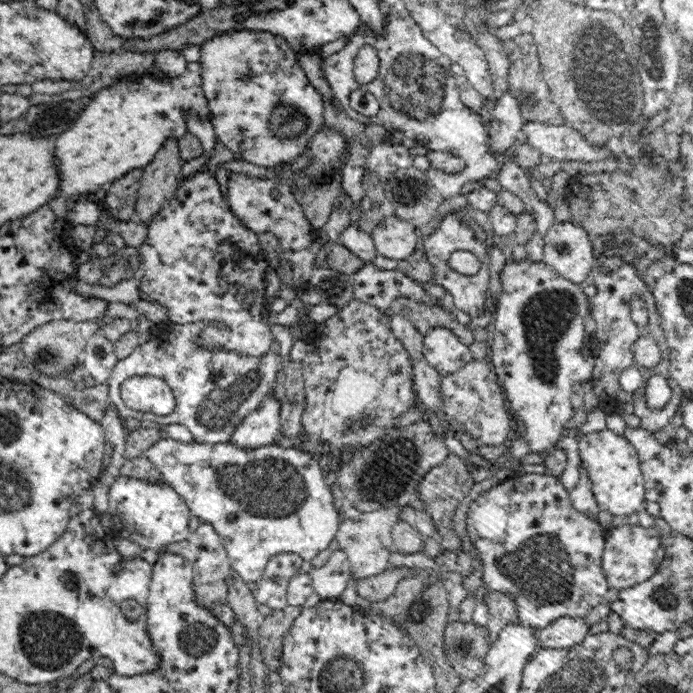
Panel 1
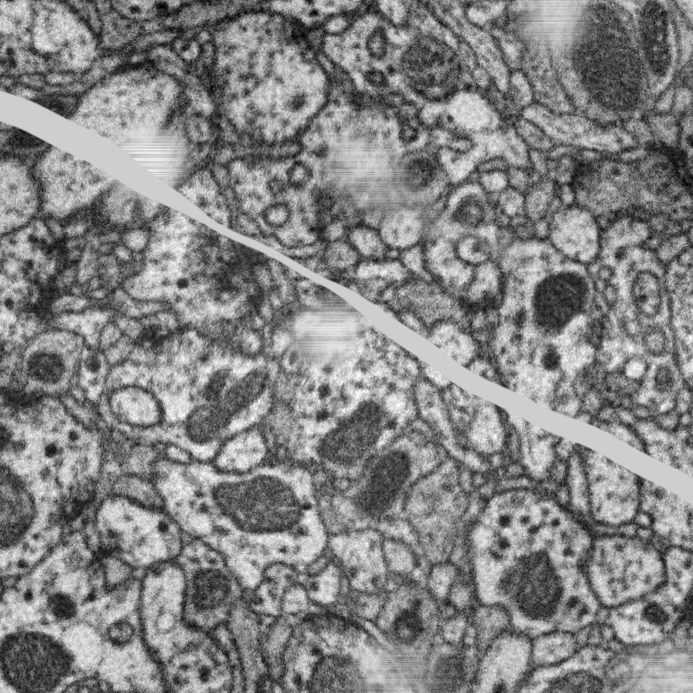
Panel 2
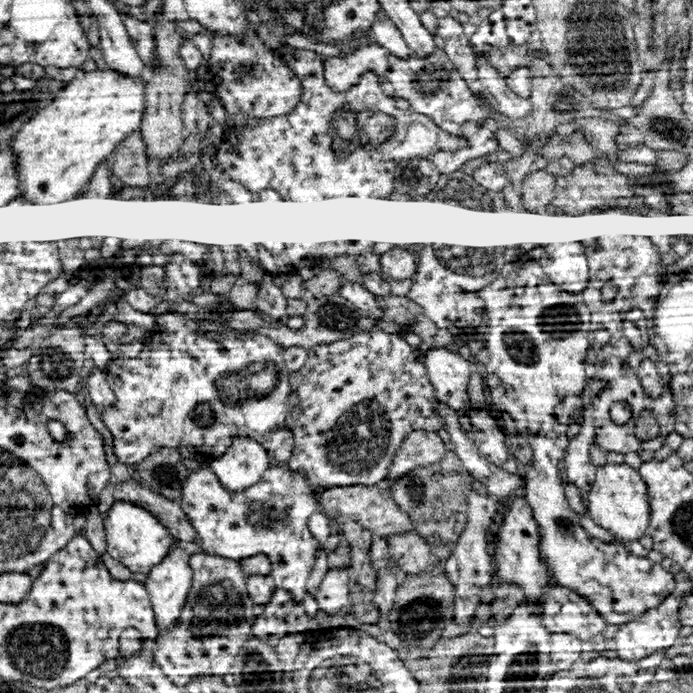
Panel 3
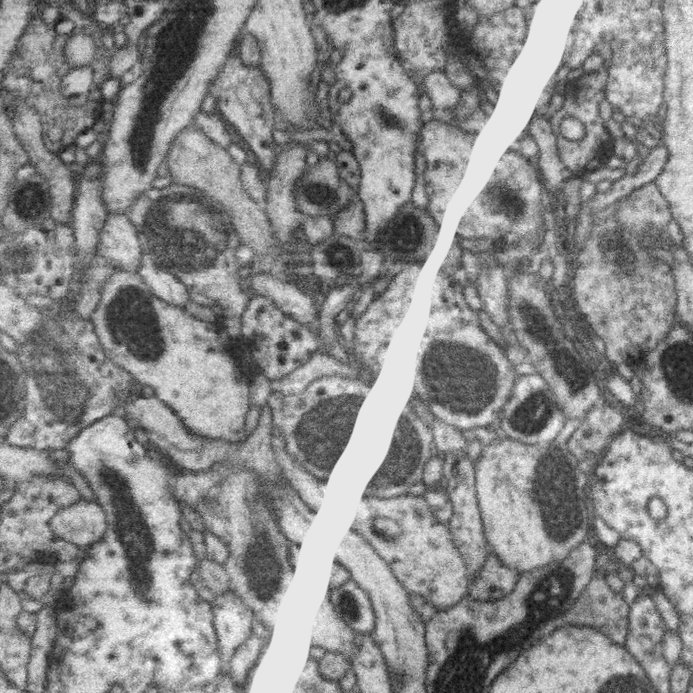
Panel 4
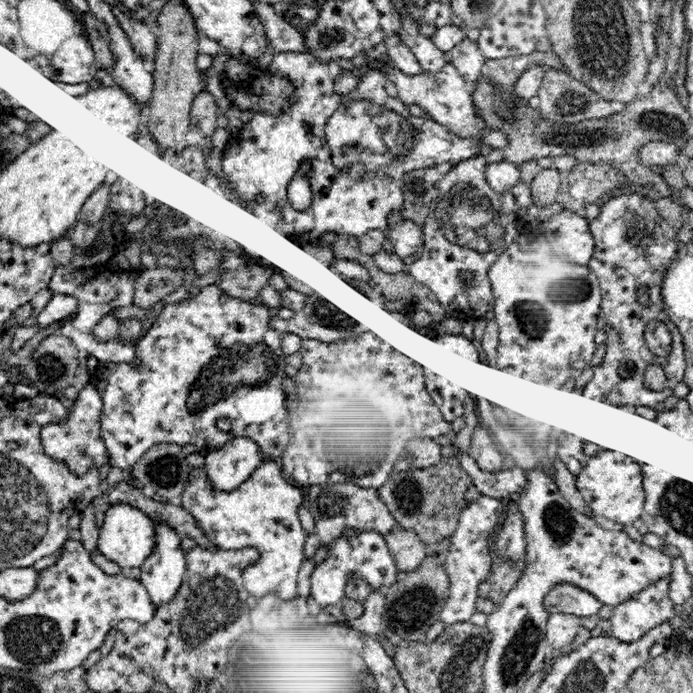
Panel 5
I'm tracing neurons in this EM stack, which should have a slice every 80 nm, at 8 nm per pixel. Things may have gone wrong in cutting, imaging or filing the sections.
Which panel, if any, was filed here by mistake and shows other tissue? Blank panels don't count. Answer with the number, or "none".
4

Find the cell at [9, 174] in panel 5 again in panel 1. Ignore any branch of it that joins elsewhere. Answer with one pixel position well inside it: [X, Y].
[122, 128]

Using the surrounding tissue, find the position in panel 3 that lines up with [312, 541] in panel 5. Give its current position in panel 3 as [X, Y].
[318, 547]

